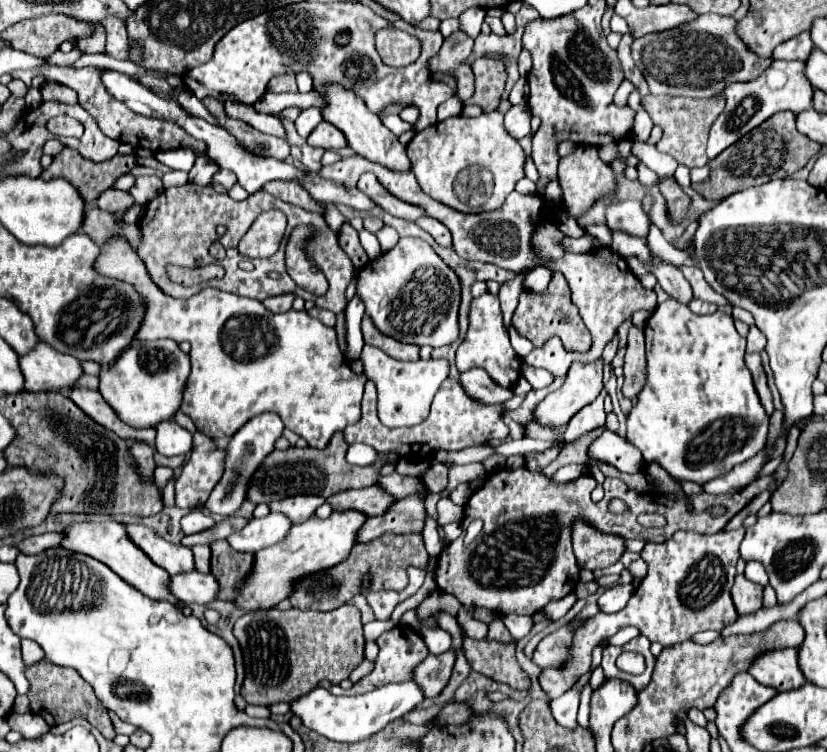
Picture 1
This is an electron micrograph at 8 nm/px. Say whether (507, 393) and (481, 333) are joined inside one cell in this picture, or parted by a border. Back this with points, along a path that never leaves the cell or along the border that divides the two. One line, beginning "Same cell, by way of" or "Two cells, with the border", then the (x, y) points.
Two cells, with the border (461, 373), (469, 371), (473, 368), (484, 368), (484, 370), (486, 370), (486, 372), (494, 379), (494, 382), (501, 384), (504, 388), (513, 388)

